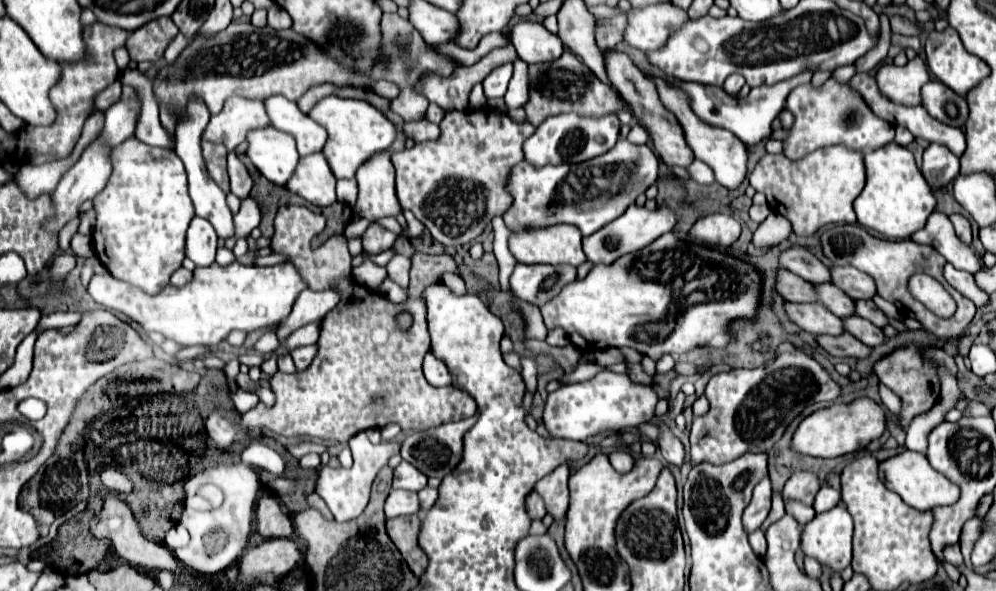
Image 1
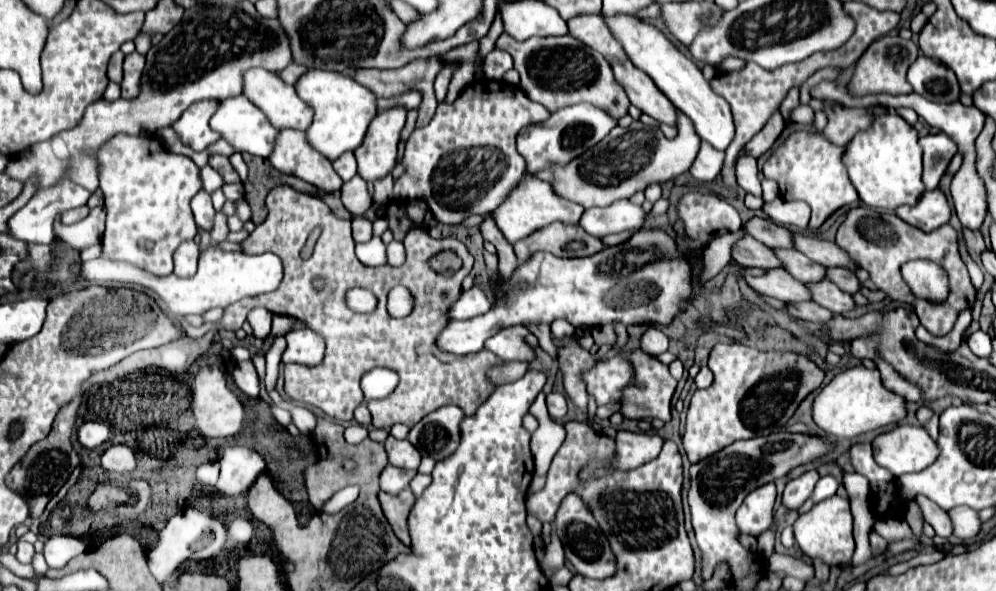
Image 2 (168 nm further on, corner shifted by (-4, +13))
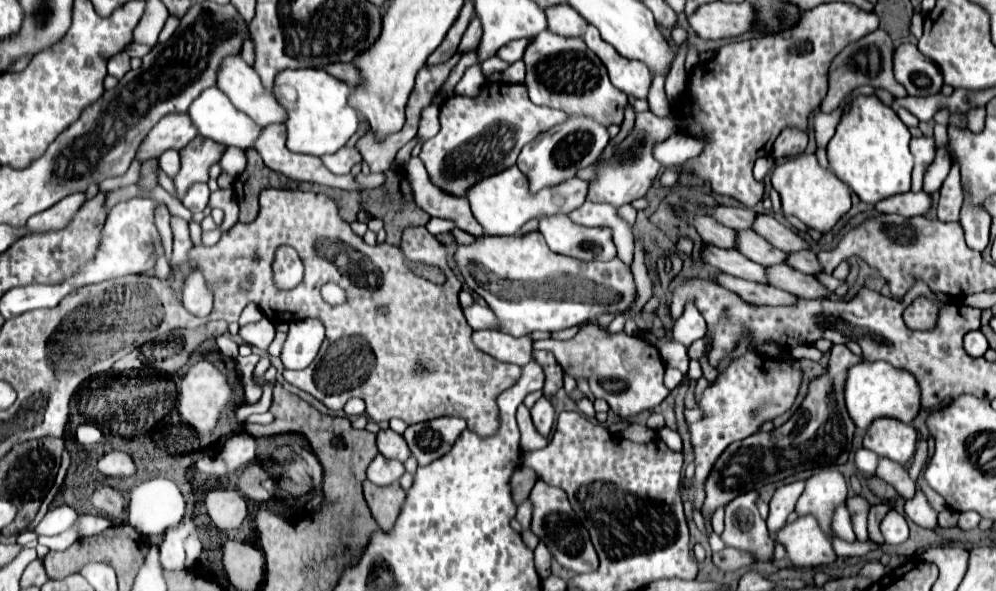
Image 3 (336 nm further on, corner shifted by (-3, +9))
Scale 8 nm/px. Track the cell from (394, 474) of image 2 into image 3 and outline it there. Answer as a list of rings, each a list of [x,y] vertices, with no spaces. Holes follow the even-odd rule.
[[[377,454],[367,468],[367,478],[377,486],[387,486],[391,482],[397,482],[403,476],[403,472],[405,468],[399,460],[387,460],[381,454]]]

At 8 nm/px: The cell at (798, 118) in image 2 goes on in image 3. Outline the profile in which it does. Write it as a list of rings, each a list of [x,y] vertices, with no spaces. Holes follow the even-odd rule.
[[[850,94],[841,102],[838,110],[831,114],[818,111],[813,119],[813,131],[818,147],[826,147],[829,140],[834,136],[837,124],[839,123],[841,112],[849,100]]]

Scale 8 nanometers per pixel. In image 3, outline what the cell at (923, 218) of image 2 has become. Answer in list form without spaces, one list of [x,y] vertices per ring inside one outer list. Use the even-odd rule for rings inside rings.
[[[905,192],[905,194],[895,194],[895,196],[889,196],[885,200],[879,200],[875,204],[875,210],[883,212],[883,214],[899,214],[899,216],[911,218],[911,216],[925,214],[929,210],[929,204],[931,204],[929,194]]]

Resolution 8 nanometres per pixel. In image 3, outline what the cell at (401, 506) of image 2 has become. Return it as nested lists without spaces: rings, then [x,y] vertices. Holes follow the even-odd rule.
[[[369,480],[363,482],[363,494],[369,504],[369,510],[379,524],[381,530],[391,530],[395,524],[395,516],[399,516],[399,510],[405,502],[405,490],[399,484],[391,486],[375,486]]]

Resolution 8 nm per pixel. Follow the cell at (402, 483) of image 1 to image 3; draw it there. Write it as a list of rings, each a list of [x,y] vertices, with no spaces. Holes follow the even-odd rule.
[[[391,428],[377,432],[377,448],[385,458],[395,458],[399,462],[405,462],[411,456],[411,452],[407,450],[405,438],[401,434],[393,432]]]

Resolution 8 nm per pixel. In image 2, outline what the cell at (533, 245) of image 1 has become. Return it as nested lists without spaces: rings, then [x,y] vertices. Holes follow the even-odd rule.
[[[526,174],[524,182],[520,186],[516,186],[516,190],[508,196],[508,202],[502,202],[494,210],[494,222],[500,228],[500,232],[504,234],[504,238],[510,244],[516,244],[518,240],[528,238],[536,230],[546,228],[546,226],[550,226],[554,222],[578,224],[582,214],[584,214],[584,208],[580,208],[578,204],[556,198],[556,194],[552,194],[552,186],[548,186],[548,182],[542,182],[542,180],[534,178],[532,174]]]

